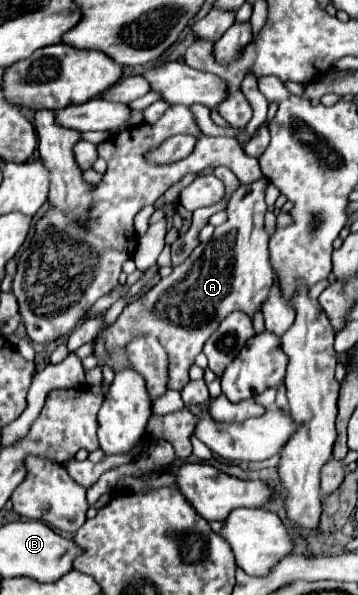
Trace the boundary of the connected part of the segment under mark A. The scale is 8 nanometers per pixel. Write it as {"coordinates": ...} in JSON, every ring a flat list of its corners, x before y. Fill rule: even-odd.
{"coordinates":[[262,178,254,184,240,186,230,196,226,208,228,220,214,230,214,236,208,242,198,244,168,278,162,278,146,294,130,302,118,320,102,332,108,348,106,364,114,370,130,368,124,352,126,344,138,334,152,334,168,352,170,388,182,390,190,380,188,368,202,352,206,340,220,326,222,318,236,310,254,318,254,314,262,310,274,282,274,274,268,264,268,234,264,230,266,184,268,180]]}

